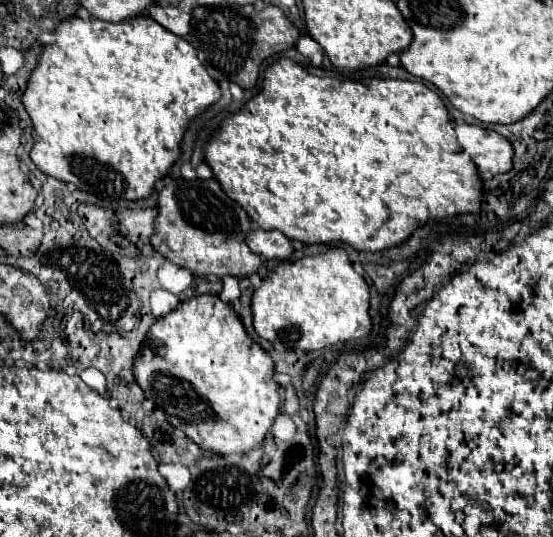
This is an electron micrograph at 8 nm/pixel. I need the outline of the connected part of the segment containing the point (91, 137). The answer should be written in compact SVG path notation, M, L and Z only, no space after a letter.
M71 18L71 20L63 20L63 24L59 24L59 28L55 30L55 44L47 44L41 56L39 66L35 68L35 72L31 74L29 82L27 82L27 90L23 94L23 104L33 120L33 128L35 128L35 146L31 150L31 160L37 168L41 168L41 172L67 182L67 184L75 184L79 190L85 190L89 194L95 194L97 198L103 200L141 200L153 194L155 190L155 182L163 180L169 170L173 168L173 164L181 158L181 140L189 128L189 124L201 116L209 106L213 106L217 100L221 98L221 90L219 84L207 74L205 66L199 62L195 48L179 38L177 34L169 32L167 28L163 28L161 24L157 24L155 20L131 20L131 24L111 24L111 22L103 22L103 20L81 20L81 18Z

